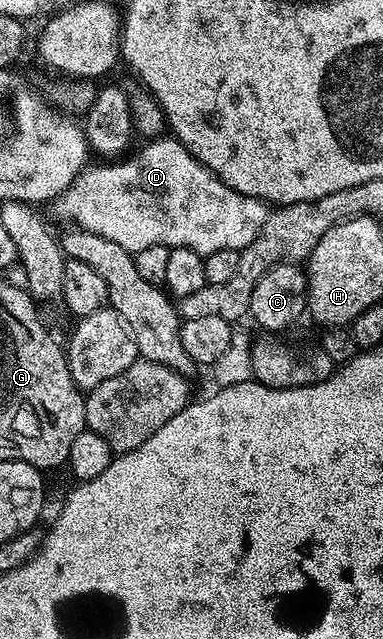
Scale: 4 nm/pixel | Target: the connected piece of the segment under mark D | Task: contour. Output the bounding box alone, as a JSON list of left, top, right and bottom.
[53,137,269,257]

